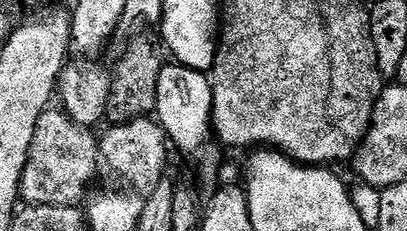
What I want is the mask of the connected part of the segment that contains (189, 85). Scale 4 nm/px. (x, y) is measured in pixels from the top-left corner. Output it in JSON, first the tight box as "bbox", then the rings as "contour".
{"bbox":[154,64,223,192],"contour":[[[166,64],[160,72],[158,81],[158,102],[154,113],[155,119],[165,133],[165,137],[171,145],[186,158],[188,158],[195,170],[200,182],[199,187],[207,192],[213,191],[219,183],[218,176],[222,166],[223,147],[214,139],[212,131],[213,90],[211,79],[203,72],[194,71],[177,64]]]}

